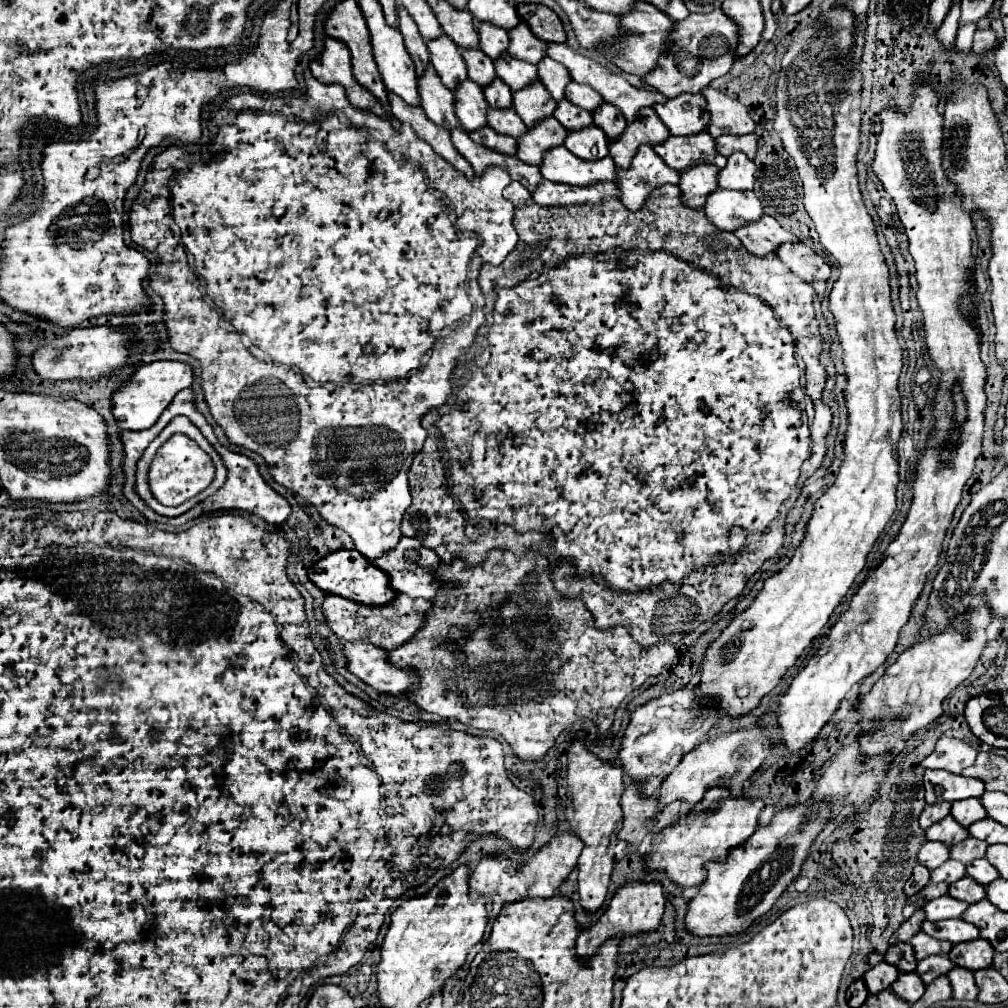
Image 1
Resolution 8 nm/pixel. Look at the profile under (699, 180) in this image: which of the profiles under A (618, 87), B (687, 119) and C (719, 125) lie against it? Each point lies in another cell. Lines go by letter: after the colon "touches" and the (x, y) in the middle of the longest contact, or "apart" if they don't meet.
A: apart
B: apart
C: apart

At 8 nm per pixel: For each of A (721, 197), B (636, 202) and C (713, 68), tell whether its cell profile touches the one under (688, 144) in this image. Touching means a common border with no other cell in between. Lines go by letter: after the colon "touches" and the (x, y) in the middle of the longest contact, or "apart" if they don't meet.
A: apart
B: touches (663, 160)
C: apart

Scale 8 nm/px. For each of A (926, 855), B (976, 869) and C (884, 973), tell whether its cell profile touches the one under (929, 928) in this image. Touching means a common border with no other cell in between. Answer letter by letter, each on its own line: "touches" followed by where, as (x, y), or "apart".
A: apart
B: apart
C: apart

